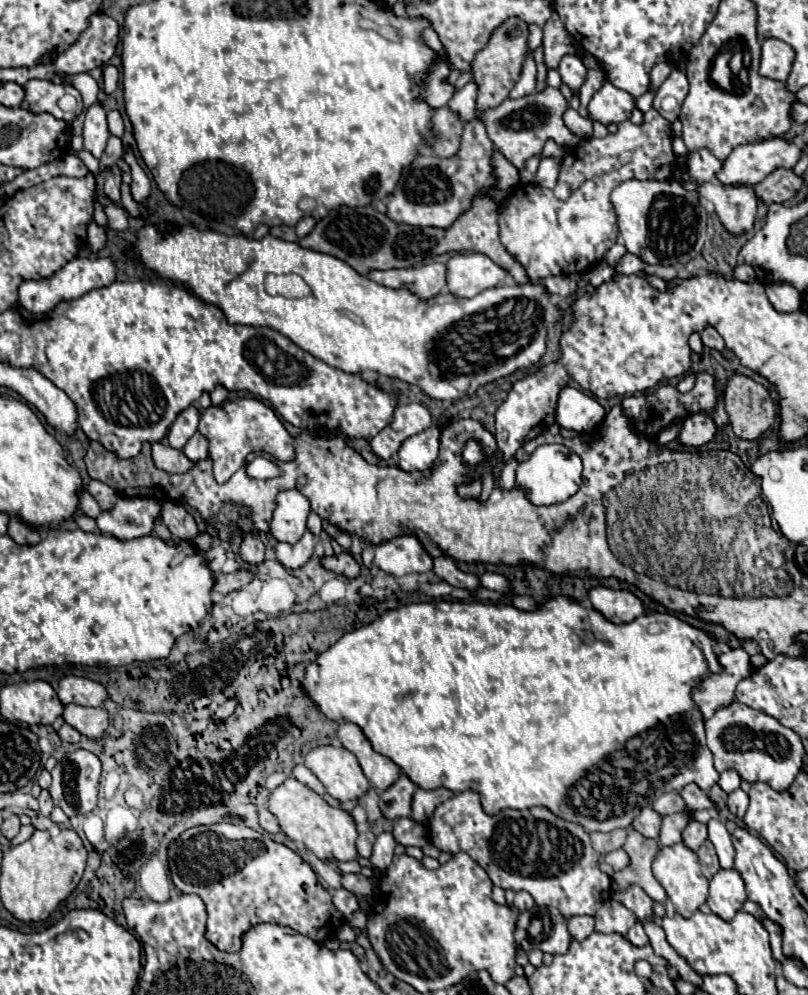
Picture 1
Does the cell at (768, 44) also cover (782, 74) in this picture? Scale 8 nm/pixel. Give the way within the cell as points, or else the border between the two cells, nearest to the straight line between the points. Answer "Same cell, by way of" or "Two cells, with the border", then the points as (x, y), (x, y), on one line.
Same cell, by way of (783, 60)

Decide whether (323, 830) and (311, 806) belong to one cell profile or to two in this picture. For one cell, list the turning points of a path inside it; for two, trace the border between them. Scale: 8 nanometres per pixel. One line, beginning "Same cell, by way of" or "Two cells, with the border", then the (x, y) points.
Same cell, by way of (317, 817)

